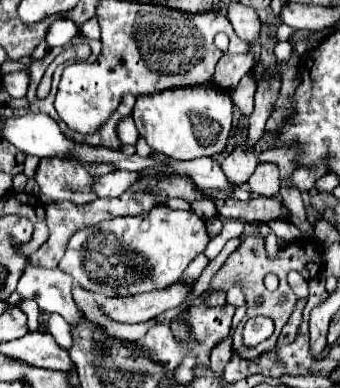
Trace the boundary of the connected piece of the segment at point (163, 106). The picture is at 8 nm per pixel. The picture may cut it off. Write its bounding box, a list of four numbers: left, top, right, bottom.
[133,84,231,160]

